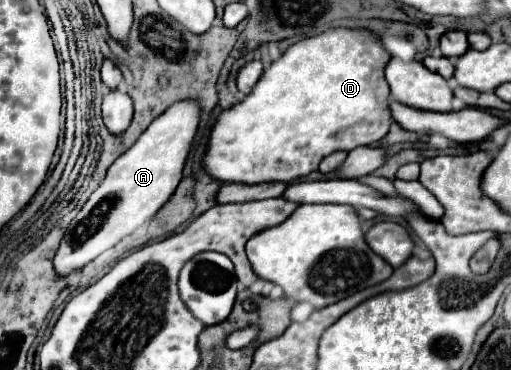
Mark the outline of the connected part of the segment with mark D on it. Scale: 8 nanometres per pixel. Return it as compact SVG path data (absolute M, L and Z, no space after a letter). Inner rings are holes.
M335 28L335 30L327 30L319 36L313 36L313 38L305 38L293 46L289 46L285 50L285 54L271 62L269 68L263 70L263 76L259 78L259 82L253 86L253 90L245 96L245 100L233 104L231 108L223 110L213 128L211 128L211 136L209 136L209 142L207 142L207 152L203 154L203 160L201 160L201 166L203 170L213 178L213 180L219 180L219 182L233 182L233 184L263 184L263 182L293 182L297 178L305 178L309 176L311 172L315 172L319 168L319 162L337 152L337 150L353 150L357 146L367 146L367 144L373 144L373 142L379 142L387 132L389 132L389 126L391 126L391 116L389 116L389 110L387 110L387 104L391 100L391 94L389 94L389 86L383 78L383 66L385 62L389 62L389 52L377 42L375 36L371 36L369 32L365 30L349 30L349 28Z

